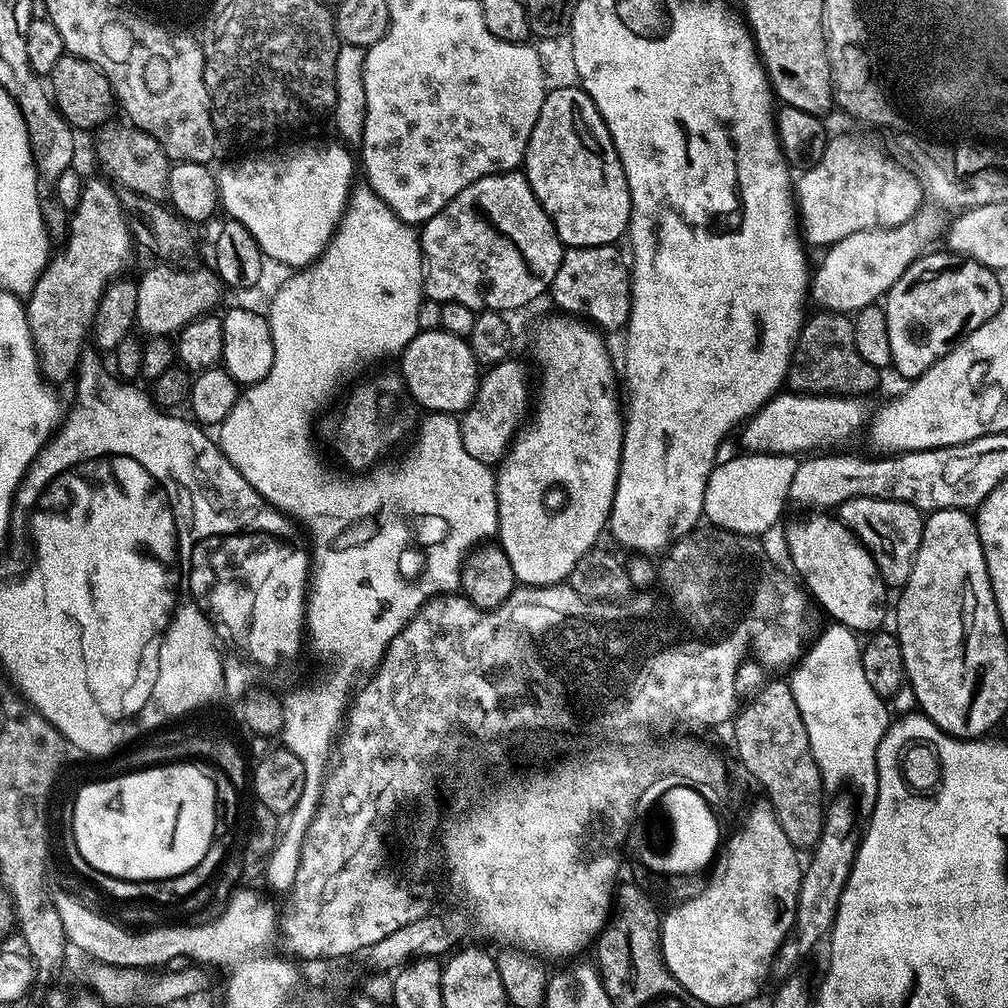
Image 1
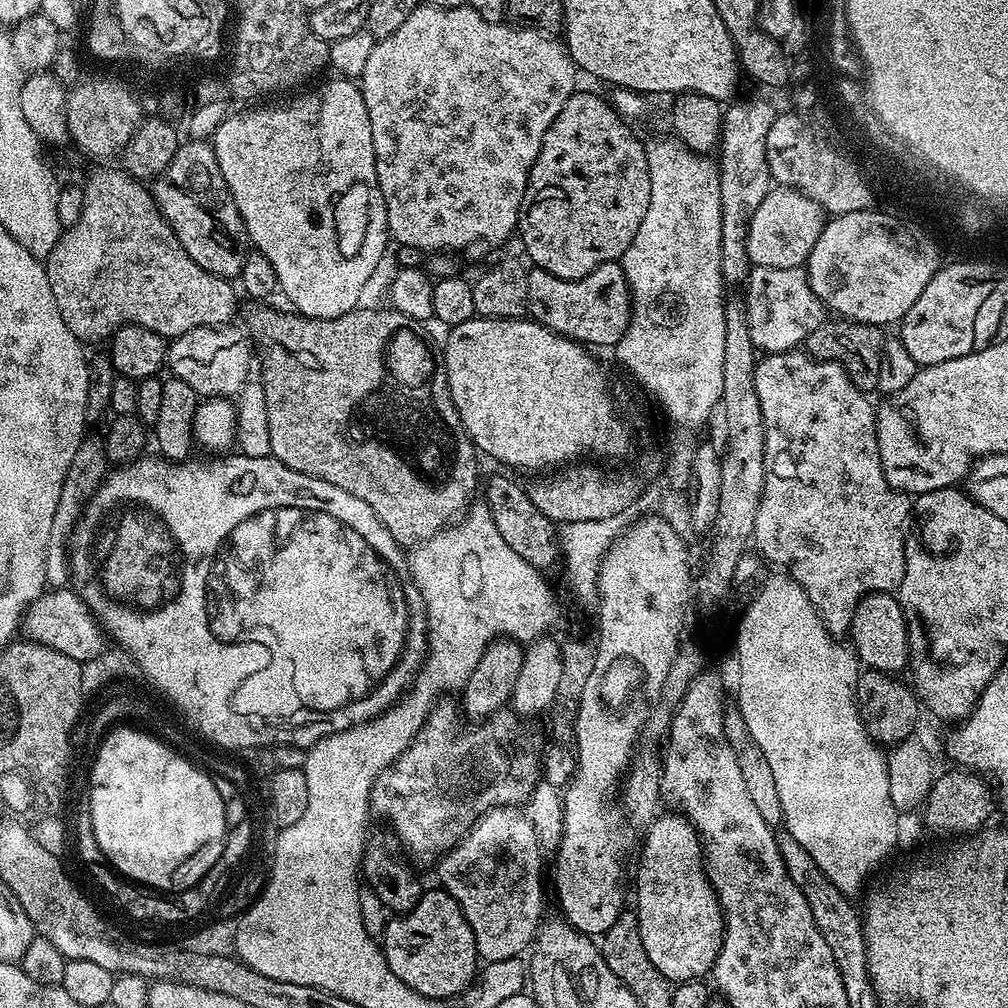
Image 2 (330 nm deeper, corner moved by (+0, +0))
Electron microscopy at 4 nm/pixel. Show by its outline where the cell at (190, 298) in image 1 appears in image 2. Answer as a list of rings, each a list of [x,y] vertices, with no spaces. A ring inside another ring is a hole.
[[[85,437],[74,454],[73,461],[62,482],[57,509],[54,512],[53,525],[50,526],[50,542],[47,546],[45,583],[53,589],[65,587],[68,584],[67,538],[72,528],[79,525],[80,516],[90,497],[100,488],[101,481],[107,476],[110,468],[108,455],[105,454],[104,441],[99,437]]]

